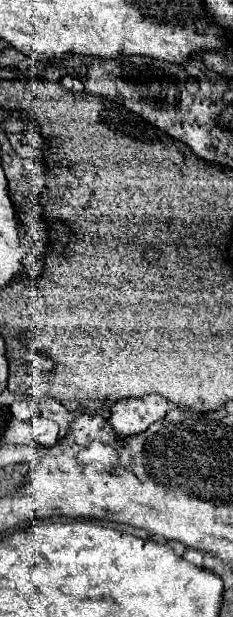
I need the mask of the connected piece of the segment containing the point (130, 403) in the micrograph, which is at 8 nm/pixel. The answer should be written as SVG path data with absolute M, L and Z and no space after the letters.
M157 394L141 399L121 399L113 405L109 423L121 437L137 435L169 411L169 403L163 399L165 398Z

